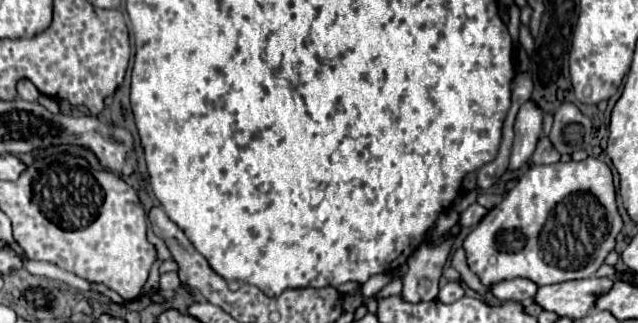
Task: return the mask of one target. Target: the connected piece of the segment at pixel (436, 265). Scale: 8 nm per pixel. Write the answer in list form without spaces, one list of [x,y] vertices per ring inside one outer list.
[[[450,235],[440,245],[422,243],[408,259],[408,273],[404,275],[402,297],[408,303],[432,301],[438,295],[438,283],[444,265],[450,257],[454,245],[454,235]]]

